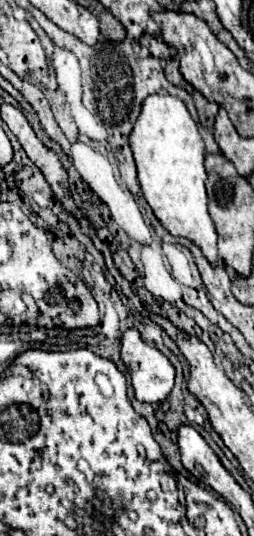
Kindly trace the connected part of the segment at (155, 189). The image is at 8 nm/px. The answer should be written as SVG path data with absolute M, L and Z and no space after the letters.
M170 93L148 95L142 101L142 111L130 133L130 147L138 167L138 183L142 187L142 195L152 207L154 215L172 235L188 237L202 249L210 263L216 263L218 235L208 215L208 199L204 187L204 141L182 99Z

